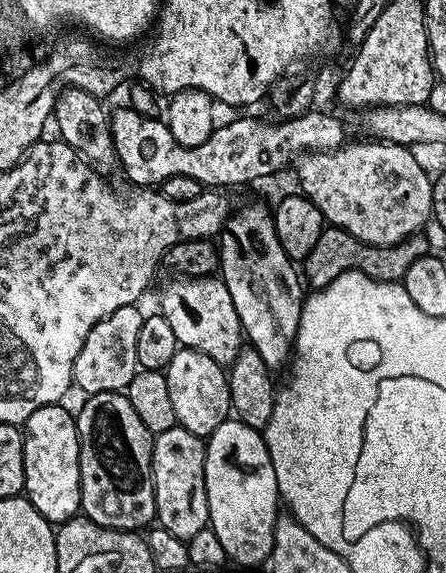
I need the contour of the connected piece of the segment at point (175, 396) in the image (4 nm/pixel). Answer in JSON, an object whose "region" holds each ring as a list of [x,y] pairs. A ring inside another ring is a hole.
{"region":[[[179,348],[165,370],[169,383],[169,400],[173,402],[173,415],[179,426],[193,435],[210,438],[221,423],[232,416],[229,383],[224,366],[218,365],[201,351]]]}

